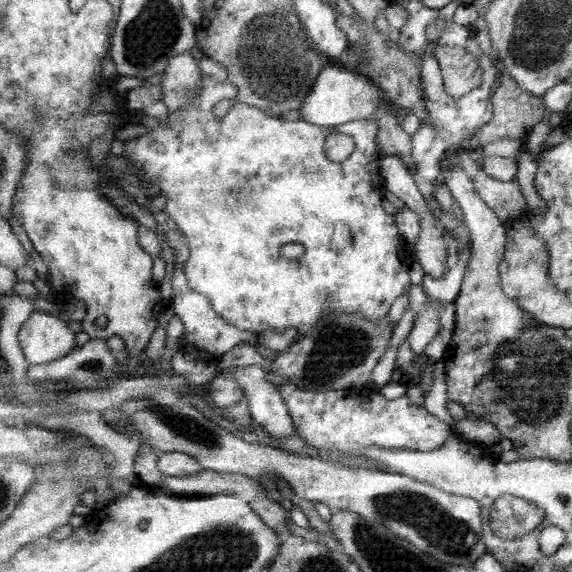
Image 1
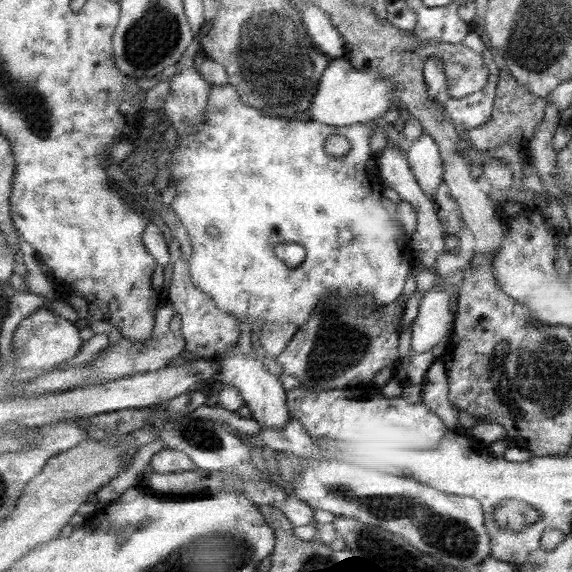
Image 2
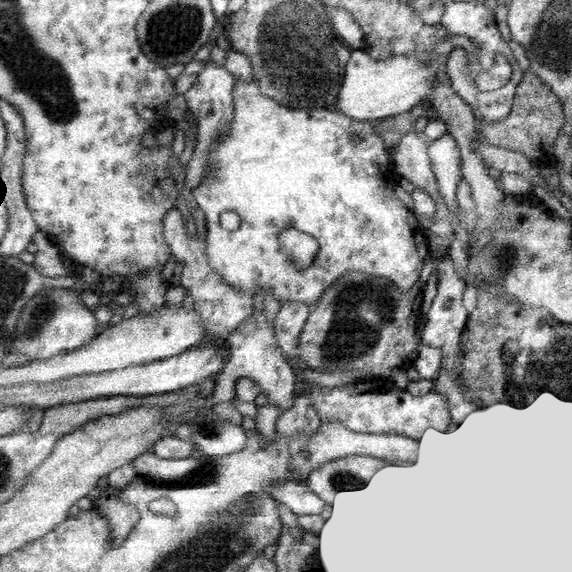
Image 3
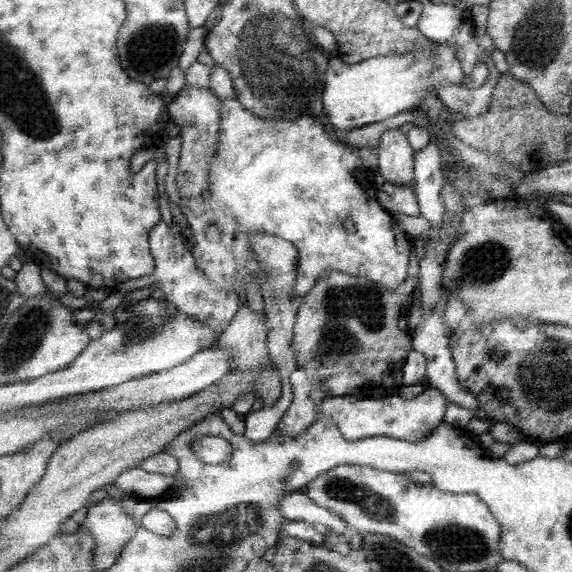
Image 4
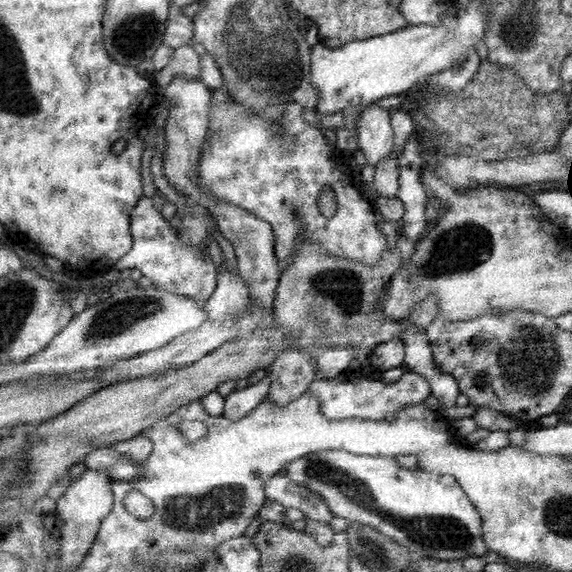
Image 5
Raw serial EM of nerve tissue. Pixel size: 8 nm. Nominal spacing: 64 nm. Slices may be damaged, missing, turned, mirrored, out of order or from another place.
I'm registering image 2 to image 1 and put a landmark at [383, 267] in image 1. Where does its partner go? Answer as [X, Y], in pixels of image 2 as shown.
[383, 267]

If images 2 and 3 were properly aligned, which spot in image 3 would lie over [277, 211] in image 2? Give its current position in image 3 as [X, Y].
[294, 202]

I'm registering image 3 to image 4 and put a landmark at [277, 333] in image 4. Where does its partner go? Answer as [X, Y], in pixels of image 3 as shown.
[289, 324]

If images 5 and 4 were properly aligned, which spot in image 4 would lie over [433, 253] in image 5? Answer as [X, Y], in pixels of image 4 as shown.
[453, 268]

